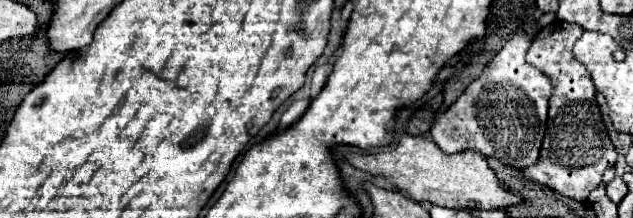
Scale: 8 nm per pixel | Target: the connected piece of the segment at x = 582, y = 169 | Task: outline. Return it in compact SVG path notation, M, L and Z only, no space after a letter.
M554 21L552 25L546 25L538 31L526 53L526 61L530 65L544 71L546 75L552 75L554 93L550 97L550 109L568 109L568 117L566 111L560 113L560 117L550 117L550 121L562 121L562 127L566 127L566 137L560 139L556 145L542 147L536 165L522 169L522 173L530 181L546 185L554 193L560 193L574 201L586 201L588 193L600 185L602 173L616 165L616 151L602 125L600 109L594 99L596 87L592 87L592 79L588 77L584 65L580 65L572 57L572 45L583 32L584 30L576 24Z

